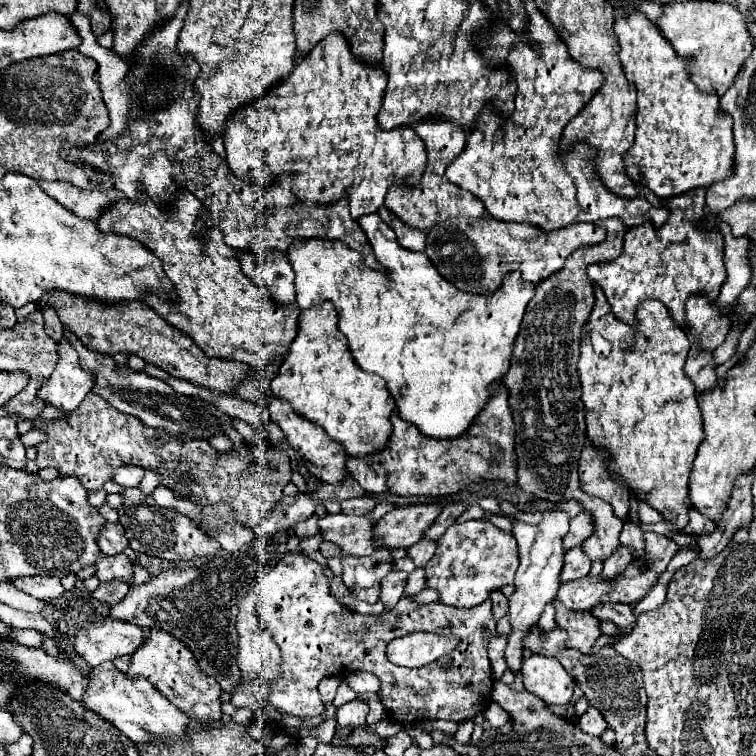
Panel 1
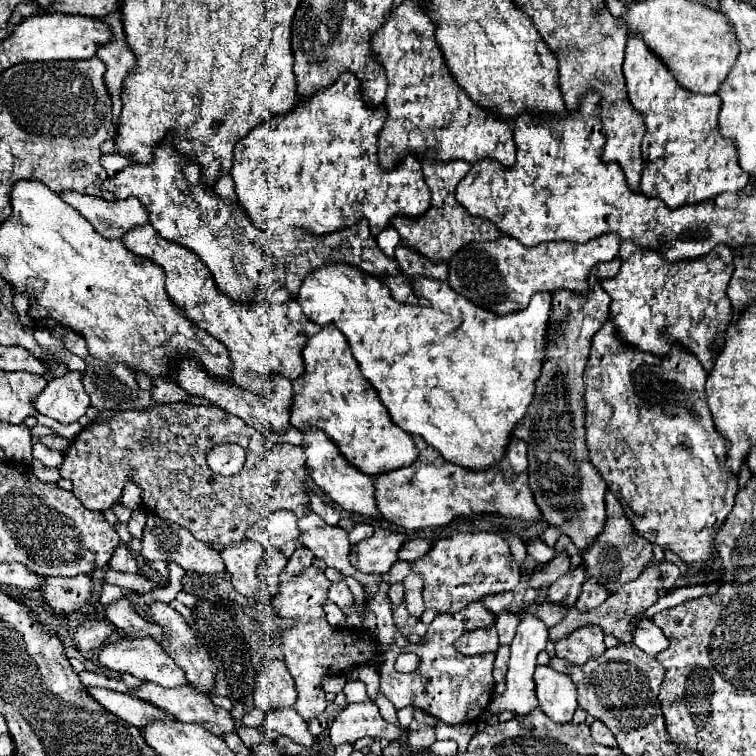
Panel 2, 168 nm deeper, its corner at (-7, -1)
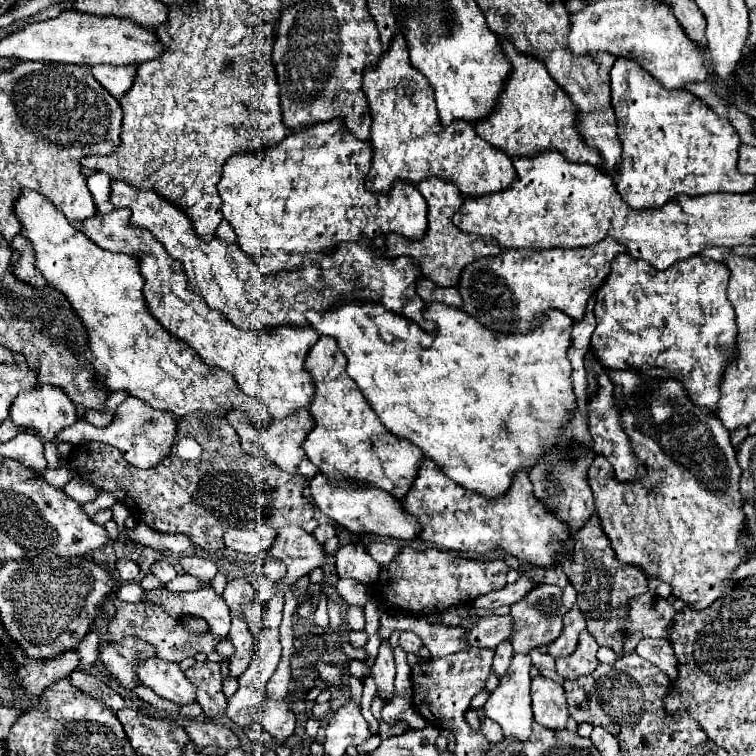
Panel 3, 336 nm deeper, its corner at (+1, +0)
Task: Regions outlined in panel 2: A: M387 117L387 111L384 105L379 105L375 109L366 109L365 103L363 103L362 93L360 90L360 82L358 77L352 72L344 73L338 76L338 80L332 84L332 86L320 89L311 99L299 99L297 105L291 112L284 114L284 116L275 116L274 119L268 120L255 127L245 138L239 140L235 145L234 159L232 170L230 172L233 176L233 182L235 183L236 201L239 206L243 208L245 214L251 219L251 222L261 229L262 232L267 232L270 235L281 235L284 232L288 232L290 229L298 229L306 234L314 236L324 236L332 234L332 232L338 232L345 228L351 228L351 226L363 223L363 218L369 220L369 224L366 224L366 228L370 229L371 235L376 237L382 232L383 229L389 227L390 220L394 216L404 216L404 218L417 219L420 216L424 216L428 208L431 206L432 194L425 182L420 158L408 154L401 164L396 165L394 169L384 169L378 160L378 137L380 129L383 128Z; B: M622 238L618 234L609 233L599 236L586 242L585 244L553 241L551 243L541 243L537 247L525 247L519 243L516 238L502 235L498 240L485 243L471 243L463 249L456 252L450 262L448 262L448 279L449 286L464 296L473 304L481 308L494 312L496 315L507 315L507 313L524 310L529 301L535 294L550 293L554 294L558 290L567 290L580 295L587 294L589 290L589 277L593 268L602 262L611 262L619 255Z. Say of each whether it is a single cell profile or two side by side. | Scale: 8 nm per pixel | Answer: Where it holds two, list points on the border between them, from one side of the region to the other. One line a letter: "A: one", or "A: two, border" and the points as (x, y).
A: one
B: one

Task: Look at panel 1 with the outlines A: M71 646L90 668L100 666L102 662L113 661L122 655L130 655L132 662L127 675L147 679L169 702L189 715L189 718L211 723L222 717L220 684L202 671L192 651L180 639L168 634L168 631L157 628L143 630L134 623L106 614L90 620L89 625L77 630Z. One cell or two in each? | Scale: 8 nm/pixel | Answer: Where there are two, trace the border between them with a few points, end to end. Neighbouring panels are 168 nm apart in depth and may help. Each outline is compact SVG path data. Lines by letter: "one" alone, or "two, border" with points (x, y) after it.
A: two, border (145, 630), (143, 640), (130, 655)

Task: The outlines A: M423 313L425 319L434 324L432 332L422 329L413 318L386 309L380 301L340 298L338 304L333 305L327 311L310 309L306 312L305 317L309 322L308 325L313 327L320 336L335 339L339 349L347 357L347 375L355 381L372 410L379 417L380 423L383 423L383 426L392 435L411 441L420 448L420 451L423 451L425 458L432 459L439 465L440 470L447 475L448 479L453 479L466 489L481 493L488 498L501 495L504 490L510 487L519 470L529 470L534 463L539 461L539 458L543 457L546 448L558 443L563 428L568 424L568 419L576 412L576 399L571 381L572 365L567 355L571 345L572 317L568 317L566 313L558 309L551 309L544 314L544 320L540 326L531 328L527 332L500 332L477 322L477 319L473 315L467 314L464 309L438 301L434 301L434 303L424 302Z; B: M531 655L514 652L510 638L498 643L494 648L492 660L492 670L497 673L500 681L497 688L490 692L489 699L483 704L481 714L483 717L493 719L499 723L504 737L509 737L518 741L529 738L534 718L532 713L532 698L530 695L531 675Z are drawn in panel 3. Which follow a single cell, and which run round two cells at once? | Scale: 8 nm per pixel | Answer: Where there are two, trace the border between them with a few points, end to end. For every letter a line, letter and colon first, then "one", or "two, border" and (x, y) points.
A: one
B: two, border (513, 651), (508, 667), (501, 675), (501, 678)

